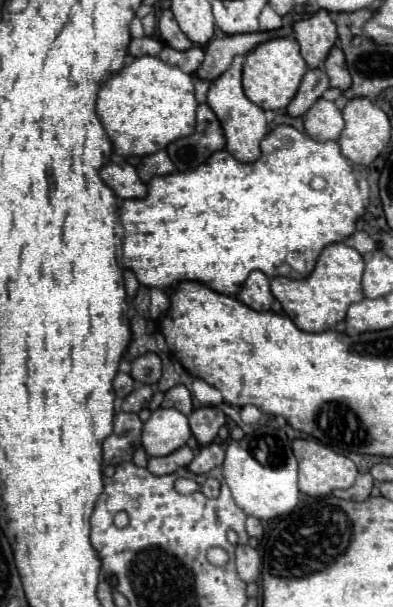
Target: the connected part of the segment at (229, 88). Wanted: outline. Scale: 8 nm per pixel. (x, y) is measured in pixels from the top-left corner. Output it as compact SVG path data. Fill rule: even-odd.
M236 56L230 68L210 84L208 106L220 120L220 126L226 136L226 150L238 162L254 162L260 158L260 140L268 132L268 122L264 116L264 110L254 102L250 102L242 90L242 62L244 62L244 56Z

